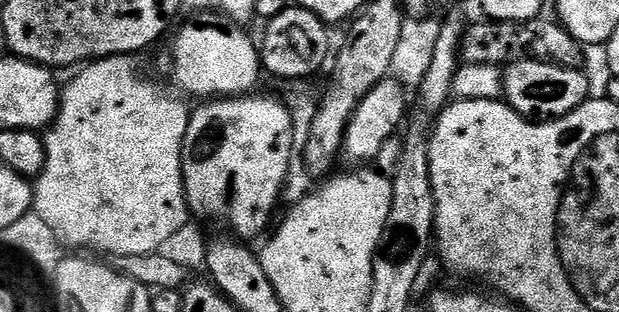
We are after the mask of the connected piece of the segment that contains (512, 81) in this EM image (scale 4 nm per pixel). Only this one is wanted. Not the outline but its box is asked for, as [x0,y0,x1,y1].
[503,60,590,122]

